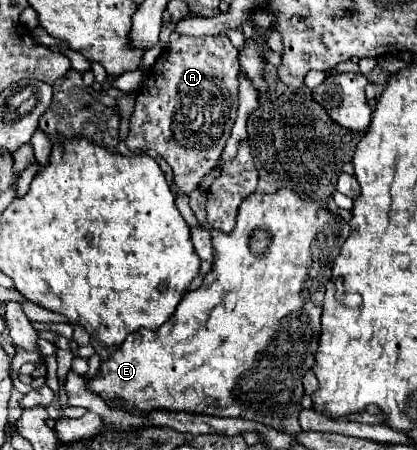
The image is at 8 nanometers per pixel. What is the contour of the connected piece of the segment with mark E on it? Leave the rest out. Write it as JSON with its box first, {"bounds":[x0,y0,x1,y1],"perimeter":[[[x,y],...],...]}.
{"bounds":[88,188,350,434],"perimeter":[[[280,188],[274,194],[250,194],[240,204],[238,218],[236,218],[236,228],[230,234],[210,230],[212,234],[212,248],[214,248],[214,264],[210,272],[204,276],[204,282],[200,288],[190,290],[184,294],[182,302],[178,304],[176,312],[168,322],[164,322],[158,330],[136,330],[126,336],[124,344],[108,358],[102,362],[100,376],[92,378],[88,382],[88,388],[98,394],[108,406],[118,400],[126,410],[140,410],[140,412],[150,412],[150,410],[186,410],[186,412],[200,412],[200,414],[210,414],[210,416],[232,416],[232,418],[246,418],[254,420],[264,426],[274,426],[276,430],[282,430],[286,434],[298,434],[302,428],[298,426],[298,412],[300,408],[300,398],[304,394],[302,388],[302,378],[304,374],[314,366],[314,352],[318,348],[318,336],[320,336],[320,314],[322,314],[322,300],[326,292],[326,282],[332,278],[332,262],[338,256],[344,240],[350,234],[350,226],[334,212],[322,206],[322,202],[308,200],[298,196],[290,188]]]}

